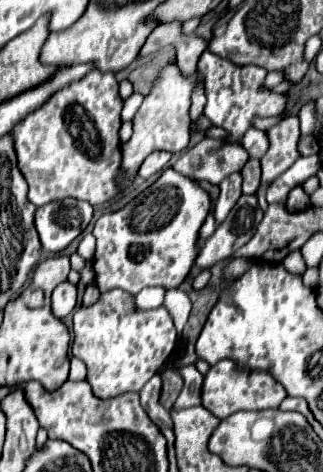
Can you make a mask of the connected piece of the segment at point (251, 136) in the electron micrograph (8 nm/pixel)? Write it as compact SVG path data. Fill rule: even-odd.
M248 128L246 134L244 134L244 138L240 140L240 144L248 150L248 154L252 158L262 158L262 154L266 152L266 146L268 146L266 132L256 130L256 128Z

